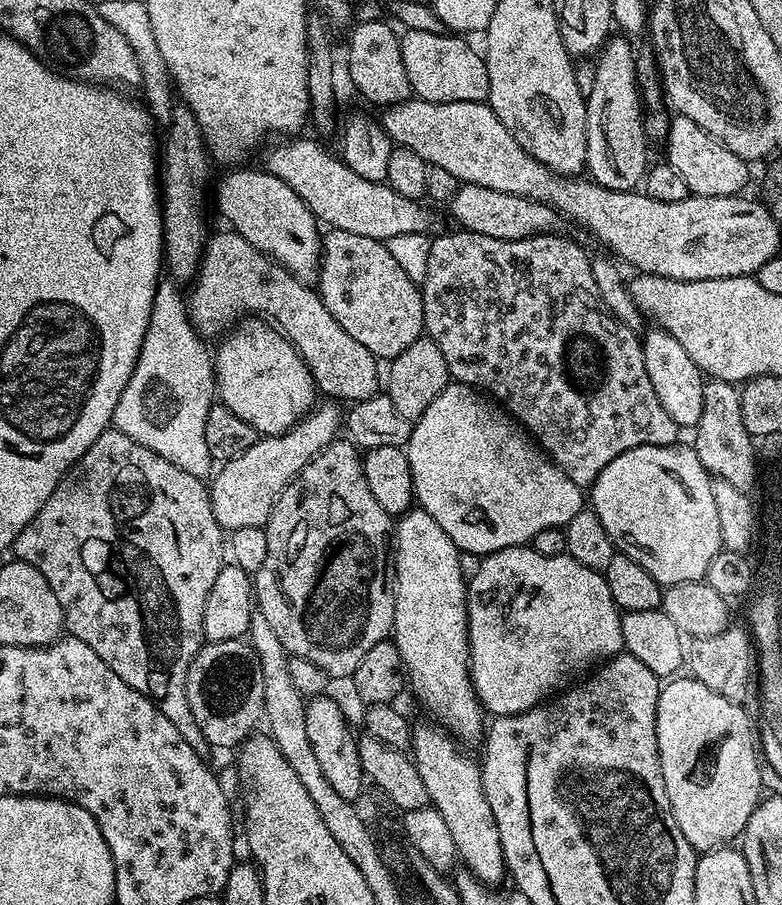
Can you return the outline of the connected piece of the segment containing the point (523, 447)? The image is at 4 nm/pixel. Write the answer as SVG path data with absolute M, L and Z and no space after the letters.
M450 382L444 387L442 394L438 394L438 398L434 398L434 402L430 402L430 406L426 406L426 410L419 420L413 423L406 451L410 462L415 503L423 508L426 514L430 514L430 518L434 518L434 522L438 522L438 526L442 526L442 530L450 538L450 542L454 542L456 548L461 552L469 552L481 558L503 548L513 548L519 544L527 545L535 536L542 534L542 530L563 529L570 522L570 518L574 518L574 514L578 514L586 504L585 493L584 496L580 493L583 492L581 485L570 482L570 478L563 470L552 463L551 459L533 443L529 433L517 421L513 420L507 411L501 410L491 399L485 398L477 389L469 388L466 384Z

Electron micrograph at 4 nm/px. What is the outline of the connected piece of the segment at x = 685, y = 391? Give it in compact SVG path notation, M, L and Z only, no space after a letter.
M655 326L649 327L648 333L642 336L642 354L646 374L650 378L650 386L654 386L654 394L658 394L658 402L662 402L662 410L674 418L674 422L681 428L695 429L699 422L700 408L703 405L703 388L706 383L700 367L682 350L678 338L669 332Z

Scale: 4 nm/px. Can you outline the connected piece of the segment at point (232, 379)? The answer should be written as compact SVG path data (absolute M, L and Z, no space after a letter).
M244 318L220 342L214 348L219 403L248 422L261 437L290 430L312 411L318 400L316 383L306 362L283 332L263 319Z

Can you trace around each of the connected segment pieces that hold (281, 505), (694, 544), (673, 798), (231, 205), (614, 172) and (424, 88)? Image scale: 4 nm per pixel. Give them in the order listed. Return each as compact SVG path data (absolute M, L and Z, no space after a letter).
M337 438L328 444L297 476L285 486L268 519L270 535L266 546L266 562L262 562L262 570L254 573L254 604L270 622L274 634L278 634L278 642L289 654L314 662L330 678L336 676L351 677L353 670L362 662L362 657L377 642L389 639L394 610L396 609L396 581L394 579L394 520L370 494L370 486L366 486L364 477L364 461L355 444L344 438Z
M680 442L667 444L666 446L643 444L637 448L626 450L622 454L618 454L618 458L614 458L614 460L598 474L595 482L590 486L590 511L596 515L598 522L602 524L602 530L604 530L612 540L613 549L615 549L617 553L630 557L634 562L638 562L638 566L642 566L646 570L646 574L650 574L661 586L700 580L704 576L712 559L722 551L720 531L718 530L718 506L714 506L711 477L708 471L703 468L702 462L699 461L698 454L694 448L692 446L683 448L682 444L683 443Z
M669 679L661 687L656 706L656 749L674 822L678 822L678 830L682 830L686 842L690 842L697 853L703 854L714 848L731 845L737 838L743 837L750 816L762 801L762 760L758 755L758 736L754 731L753 717L751 720L740 709L741 705L737 701L728 700L722 694L714 694L714 690L702 686L702 682L697 680L680 679Z
M240 166L228 170L214 188L214 204L220 207L222 215L228 219L227 227L236 232L250 246L277 260L287 272L294 274L303 284L312 286L320 274L320 253L322 251L322 228L315 214L308 209L306 202L274 174L263 170Z
M615 36L597 53L594 76L586 90L585 167L589 177L604 188L631 191L647 173L650 146L644 130L640 89L636 86L634 52L627 37Z
M405 29L400 35L399 49L413 95L428 102L487 101L489 74L485 57L465 41L465 37Z

